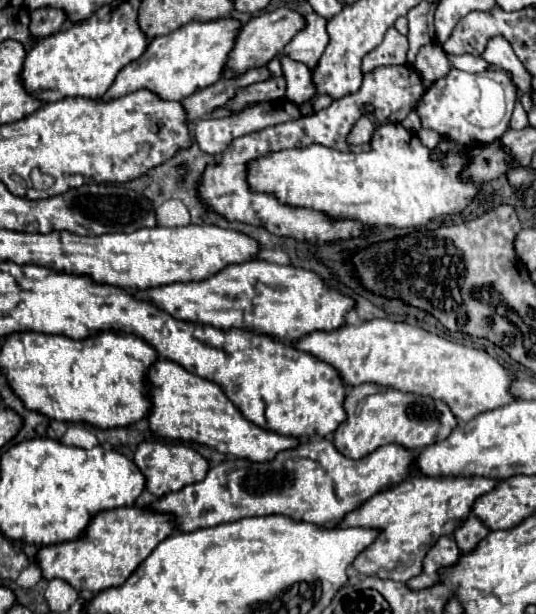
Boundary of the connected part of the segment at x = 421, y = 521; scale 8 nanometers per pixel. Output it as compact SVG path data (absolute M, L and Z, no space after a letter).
M414 474L406 482L400 482L398 486L384 490L382 494L376 494L374 498L370 498L370 502L366 502L366 506L360 506L358 510L354 510L354 514L346 514L346 518L340 524L340 526L364 526L364 528L380 528L382 530L380 536L376 538L374 546L368 546L354 560L354 568L358 568L366 576L376 576L376 578L384 578L384 580L398 580L398 582L408 582L410 578L420 576L422 574L420 552L432 548L442 534L452 536L454 530L460 528L468 520L474 502L480 496L494 490L498 484L500 484L500 480L484 478L484 476L440 476L440 478L432 478L432 476L424 476L424 474Z

